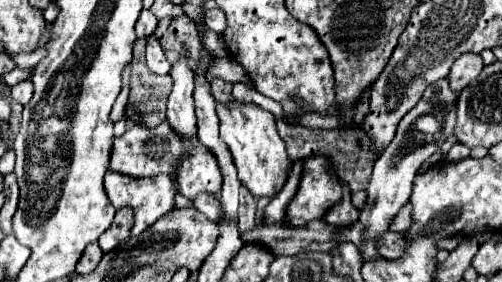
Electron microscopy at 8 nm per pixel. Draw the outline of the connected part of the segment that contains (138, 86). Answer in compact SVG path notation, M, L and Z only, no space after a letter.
M137 39L133 47L133 71L129 101L141 105L145 127L157 127L167 119L167 97L173 89L171 75L155 75L145 63L145 39Z

